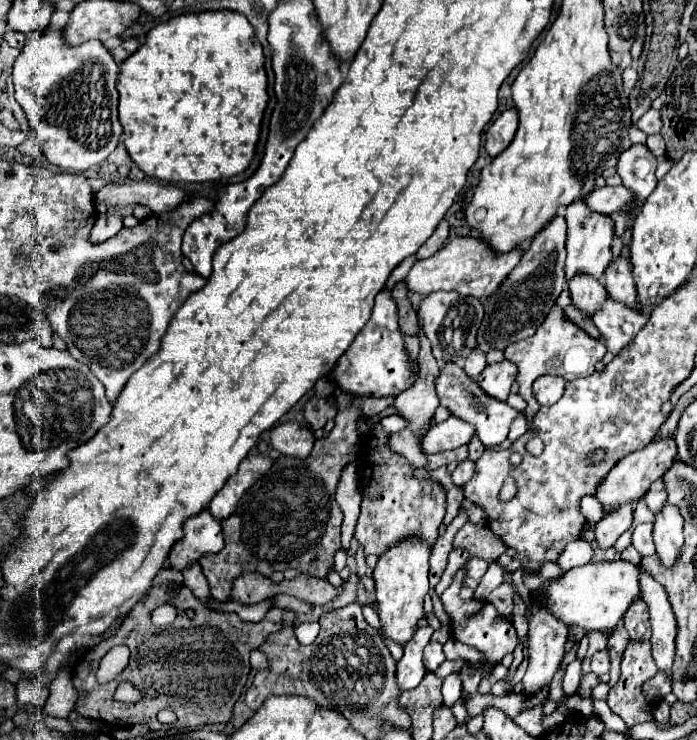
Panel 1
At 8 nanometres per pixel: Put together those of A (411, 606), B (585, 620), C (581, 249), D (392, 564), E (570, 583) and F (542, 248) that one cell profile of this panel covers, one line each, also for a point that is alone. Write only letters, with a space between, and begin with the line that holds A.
A D
B E
C
F

